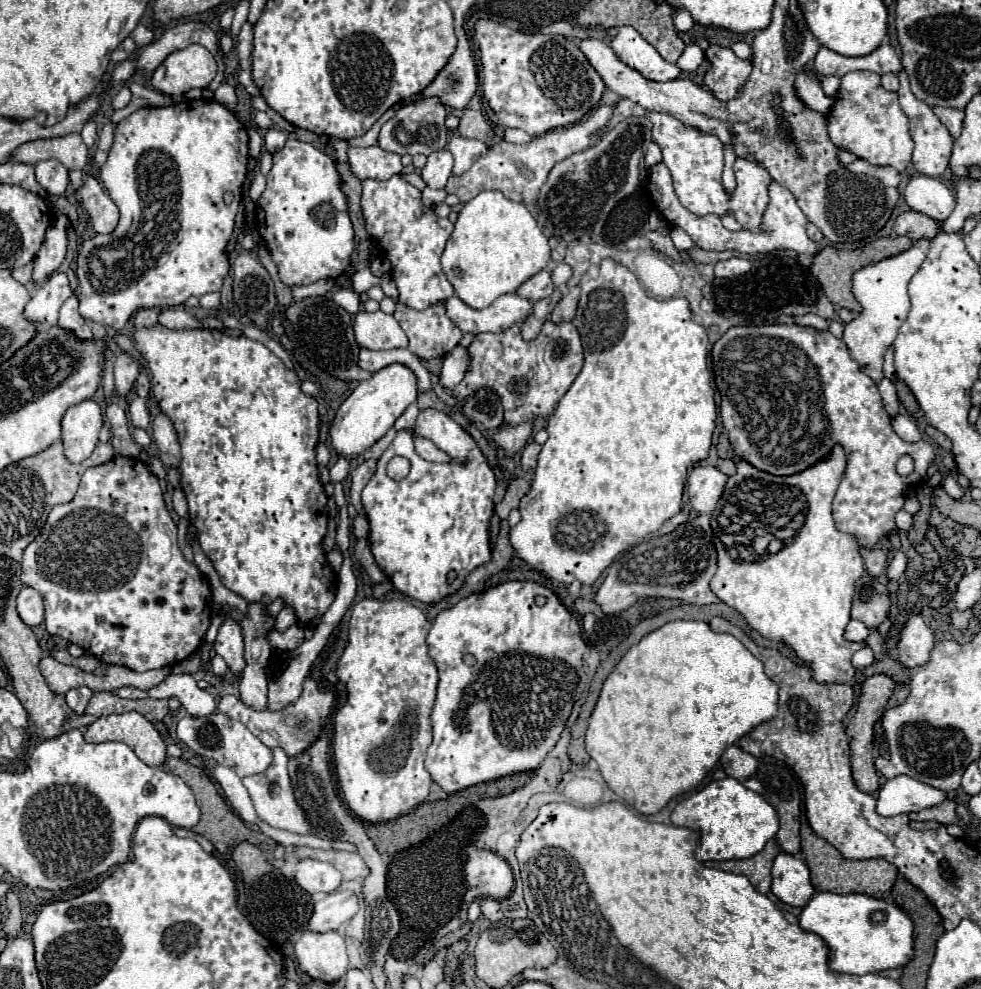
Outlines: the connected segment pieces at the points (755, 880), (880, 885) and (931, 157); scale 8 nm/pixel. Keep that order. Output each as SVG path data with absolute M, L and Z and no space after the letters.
M770 840L762 852L754 854L752 858L746 860L728 860L728 862L706 862L706 866L710 868L718 868L724 872L732 872L732 874L742 874L746 878L750 878L750 884L762 892L768 894L770 892L770 870L774 864L774 858L780 854L780 846L778 840Z
M808 822L802 824L800 836L802 836L802 856L804 856L804 860L810 868L812 884L814 884L816 890L820 890L820 892L826 890L826 892L836 892L836 894L862 892L862 894L868 894L868 896L874 896L874 898L884 898L892 890L894 880L898 876L898 868L894 864L890 864L888 860L884 860L884 858L848 860L830 842L816 836Z
M902 70L898 74L900 78L900 90L898 90L898 98L900 98L900 106L904 110L904 114L910 120L910 136L914 140L914 152L912 152L912 166L916 168L916 172L926 174L926 176L942 176L944 170L948 168L948 160L952 154L952 136L948 134L948 130L940 124L940 120L936 118L936 114L932 112L932 108L928 104L924 104L922 100L916 100L914 94L910 92L910 84L908 84L908 76Z

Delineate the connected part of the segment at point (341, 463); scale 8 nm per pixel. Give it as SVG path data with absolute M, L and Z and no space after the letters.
M340 456L338 462L330 468L330 478L332 478L332 482L342 482L342 480L346 478L346 474L348 474L348 468L350 468L350 460L344 458L344 456Z

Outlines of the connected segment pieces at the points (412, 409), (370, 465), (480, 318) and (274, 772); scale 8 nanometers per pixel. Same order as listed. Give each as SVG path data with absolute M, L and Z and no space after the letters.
M410 404L408 408L406 408L406 412L396 420L396 424L394 424L394 430L404 430L404 432L410 432L410 434L414 434L414 424L416 424L416 416L418 416L418 406L416 404Z
M364 460L364 462L360 462L360 464L354 468L354 472L352 472L350 502L352 502L352 506L356 508L358 514L364 514L364 508L362 508L362 504L360 504L360 492L362 492L362 488L368 484L368 480L372 478L374 470L376 470L376 460Z
M516 292L498 296L488 308L482 310L474 310L458 296L452 296L446 300L446 314L462 332L502 332L514 324L522 324L530 316L532 306L534 300L522 298Z
M274 748L272 766L262 774L254 774L254 776L244 778L242 784L246 786L260 820L270 824L272 828L282 828L282 830L288 830L288 832L294 832L294 834L312 834L312 826L306 818L306 812L300 808L300 804L294 798L294 788L292 788L286 764L288 764L286 754L280 748Z

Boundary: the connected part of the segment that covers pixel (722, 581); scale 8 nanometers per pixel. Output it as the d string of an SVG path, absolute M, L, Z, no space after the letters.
M836 446L834 452L824 462L818 462L812 468L808 468L800 474L794 474L794 476L772 476L772 474L766 474L766 472L750 466L748 462L740 462L738 472L728 478L724 494L718 500L718 506L712 512L712 532L714 532L714 546L716 546L716 552L718 552L718 570L716 570L714 578L710 580L710 590L724 604L732 606L738 614L742 614L746 618L748 626L754 628L758 634L762 634L764 638L770 638L770 640L784 642L802 662L808 664L808 668L812 670L812 678L818 684L846 684L846 686L854 688L858 682L854 678L856 668L852 666L850 660L852 660L852 654L866 644L848 642L844 638L844 628L850 622L850 602L852 602L852 596L854 596L854 582L864 574L864 562L862 562L862 556L858 552L856 540L850 534L844 534L844 532L836 530L836 526L832 522L832 510L830 510L832 498L834 498L836 488L838 488L838 484L842 480L842 474L844 474L844 468L846 468L846 458L844 458L844 452L842 452L840 446Z

